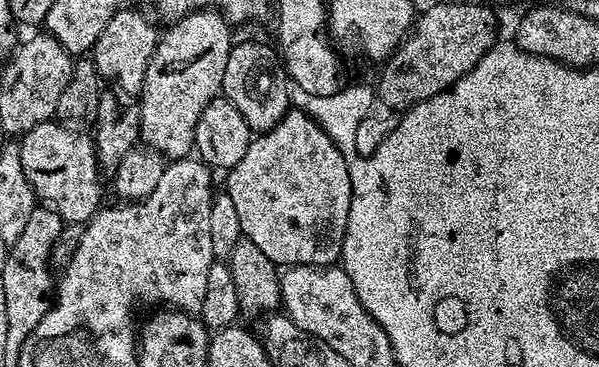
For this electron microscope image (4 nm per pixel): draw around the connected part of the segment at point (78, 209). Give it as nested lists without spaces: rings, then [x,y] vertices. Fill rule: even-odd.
[[[58,121],[37,124],[21,136],[17,148],[20,165],[24,167],[24,177],[30,182],[35,196],[50,210],[55,211],[62,218],[63,224],[85,225],[103,206],[102,175],[93,138],[89,134],[81,135],[73,129],[73,126],[63,125]]]

